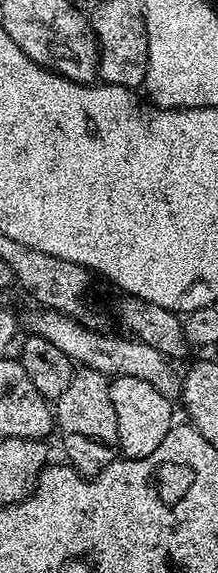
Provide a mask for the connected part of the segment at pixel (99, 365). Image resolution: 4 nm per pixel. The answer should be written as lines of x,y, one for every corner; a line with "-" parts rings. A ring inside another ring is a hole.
39,311
39,314
31,321
30,332
37,337
49,339
49,343
53,343
56,347
61,347
61,351
65,351
65,355
69,355
71,360
80,366
88,369
96,369
107,374
108,378
116,377
132,377
133,379
145,379
145,383
149,383
152,387
157,387
157,391
161,391
161,395
172,399
178,398
181,393
181,377
170,360
159,354
156,349
149,347
145,343
132,339
127,335
118,335
119,337
110,337
107,331
95,332
86,329
80,325
74,318
67,316
62,312

